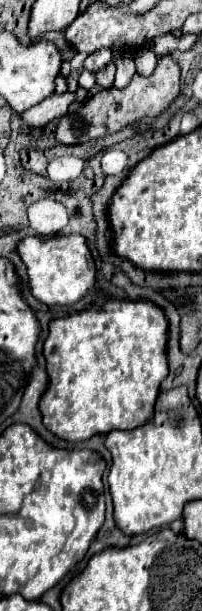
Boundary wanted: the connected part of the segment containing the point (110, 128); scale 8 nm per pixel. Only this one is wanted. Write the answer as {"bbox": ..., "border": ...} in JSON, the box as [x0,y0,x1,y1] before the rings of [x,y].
{"bbox":[55,58,181,144],"border":[[[159,58],[155,70],[151,76],[139,76],[135,74],[129,82],[127,88],[117,90],[117,88],[109,88],[109,90],[101,90],[95,92],[93,96],[89,96],[81,110],[75,114],[67,114],[59,120],[55,136],[59,144],[87,144],[87,142],[95,142],[103,136],[115,134],[121,128],[139,122],[141,118],[155,118],[159,116],[177,96],[181,90],[181,74],[179,74],[179,64],[171,58]]]}

